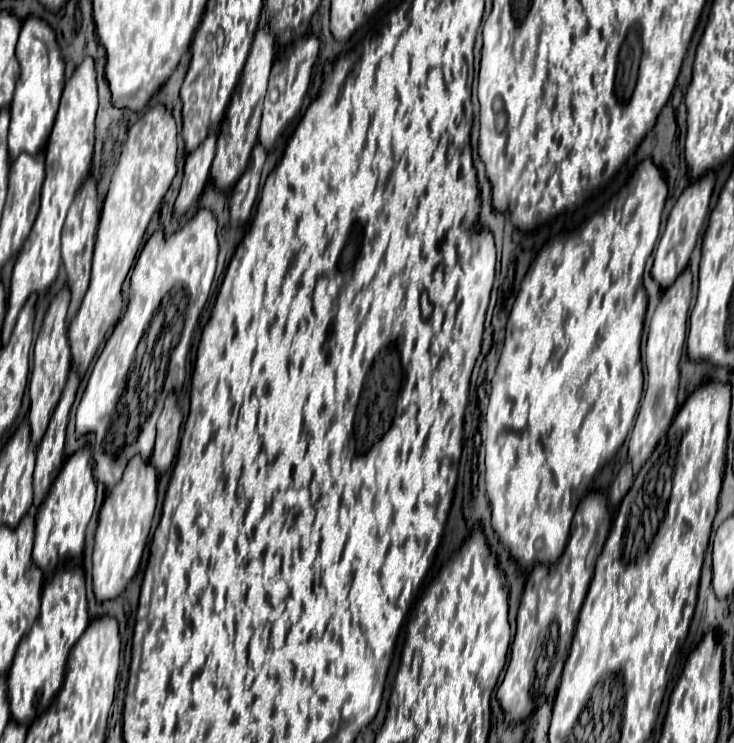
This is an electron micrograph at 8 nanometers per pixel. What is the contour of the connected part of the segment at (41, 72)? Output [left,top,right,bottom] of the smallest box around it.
[10,17,64,161]

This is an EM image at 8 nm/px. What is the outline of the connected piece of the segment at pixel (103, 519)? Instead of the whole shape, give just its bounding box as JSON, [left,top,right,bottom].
[92,457,158,603]

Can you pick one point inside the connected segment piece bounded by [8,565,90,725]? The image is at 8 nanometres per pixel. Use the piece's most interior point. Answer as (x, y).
(37, 674)

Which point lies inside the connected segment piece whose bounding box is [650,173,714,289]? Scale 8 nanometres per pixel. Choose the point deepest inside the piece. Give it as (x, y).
(671, 257)

